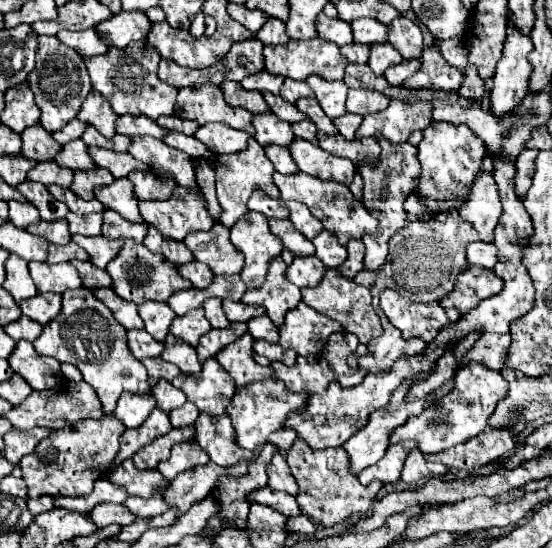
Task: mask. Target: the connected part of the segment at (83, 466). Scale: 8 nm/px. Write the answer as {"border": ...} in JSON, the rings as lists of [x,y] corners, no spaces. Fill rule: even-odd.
{"border":[[[84,418],[76,424],[70,424],[66,428],[54,430],[50,436],[46,436],[32,454],[24,456],[20,460],[22,478],[28,486],[28,498],[38,496],[80,496],[90,494],[92,486],[98,478],[106,476],[120,446],[120,436],[126,430],[126,426],[114,418]]]}

